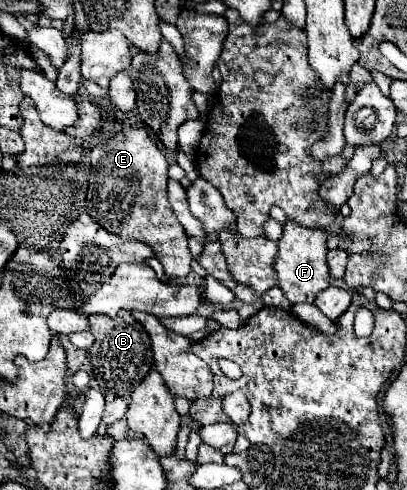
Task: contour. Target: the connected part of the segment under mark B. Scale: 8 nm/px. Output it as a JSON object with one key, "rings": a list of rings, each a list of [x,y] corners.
{"rings":[[[119,313],[117,317],[109,315],[89,315],[91,333],[95,335],[95,343],[87,349],[87,357],[91,361],[91,383],[89,387],[97,387],[103,393],[113,393],[115,397],[129,397],[127,393],[151,371],[151,343],[147,333],[139,323],[131,317],[131,313]]]}

